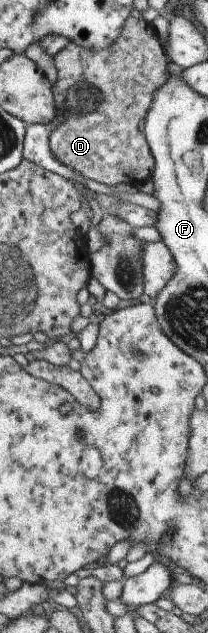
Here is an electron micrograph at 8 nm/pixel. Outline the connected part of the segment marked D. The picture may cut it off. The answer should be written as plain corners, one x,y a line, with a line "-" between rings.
129,17
123,22
119,38
111,46
103,50
85,50
74,42
67,41
52,60
57,78
50,89
58,112
52,121
55,130
51,130
49,134
51,154
65,166
99,184
117,186
127,182
139,189
143,182
150,180
154,161
148,152
143,133
139,130
139,122
144,120
153,92
163,86
163,82
167,82
171,67
151,23

